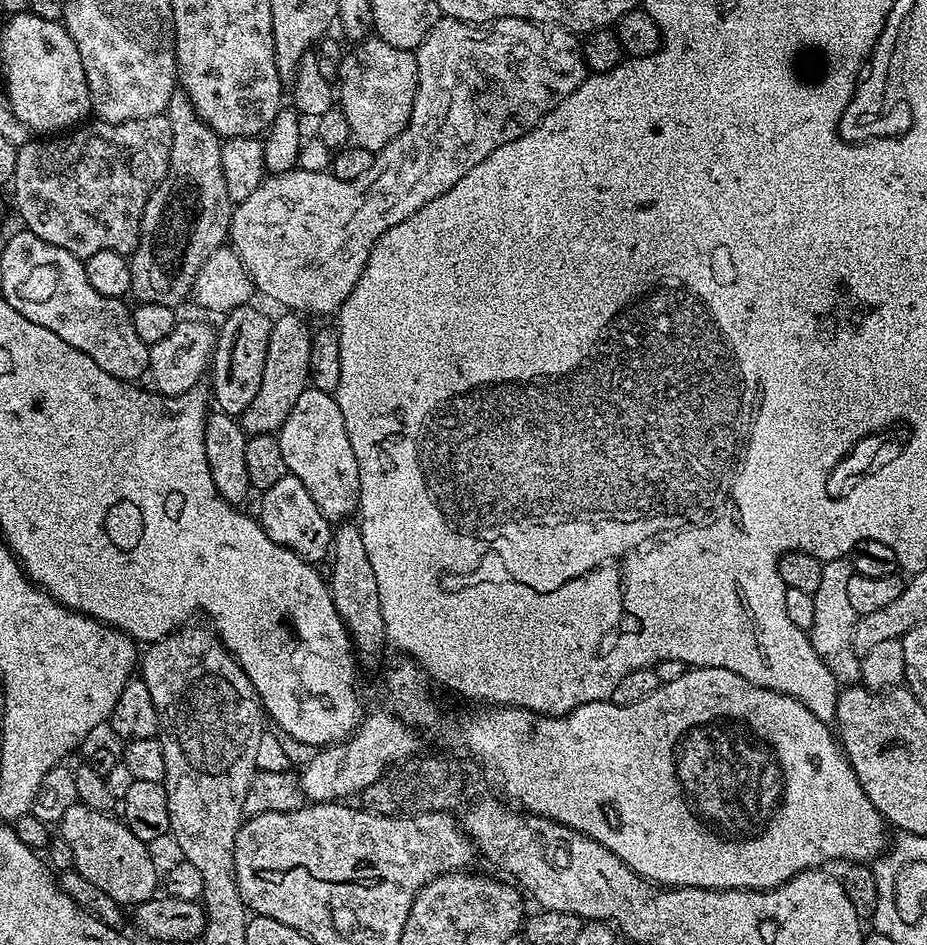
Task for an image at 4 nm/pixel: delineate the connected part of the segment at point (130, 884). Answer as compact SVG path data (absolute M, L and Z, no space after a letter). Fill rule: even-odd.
M77 802L74 806L70 806L70 810L66 810L66 814L62 814L58 832L66 838L70 850L74 850L75 871L80 872L82 878L90 878L90 882L98 886L98 890L110 894L110 898L114 898L117 904L135 906L157 895L158 872L156 876L156 864L152 861L151 850L148 849L151 847L145 841L134 838L134 834L130 834L130 830L124 825L123 819L116 817L115 820L114 817L115 815L106 812L90 810L90 806Z

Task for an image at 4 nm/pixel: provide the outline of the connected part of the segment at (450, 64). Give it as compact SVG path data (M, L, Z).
M451 18L437 20L436 25L430 30L430 34L426 34L426 38L421 42L419 48L415 49L416 61L418 62L418 86L414 94L414 106L408 124L401 130L399 136L395 136L381 152L373 155L370 170L366 170L366 174L362 174L362 178L354 178L353 180L334 178L331 171L328 170L324 170L324 172L293 170L268 174L258 186L258 190L254 190L254 194L250 194L250 198L246 198L233 207L232 225L228 228L230 244L240 255L240 261L243 262L245 270L250 274L255 291L259 295L261 292L262 295L269 296L274 303L281 304L281 309L291 310L297 314L317 312L320 316L328 316L331 312L332 315L339 313L346 298L350 298L350 290L354 290L354 286L370 258L370 250L376 245L378 238L382 238L382 234L386 234L386 230L390 230L394 226L398 226L398 222L410 218L419 208L426 206L426 202L446 194L446 190L450 190L450 186L454 186L454 182L458 182L458 178L462 178L467 172L474 170L474 166L478 166L478 162L482 162L482 158L486 158L491 152L498 150L498 146L506 146L506 142L514 142L514 138L522 138L522 134L529 132L547 112L554 110L554 106L558 106L558 102L562 102L570 94L574 94L574 90L578 90L578 86L582 86L589 71L584 65L584 55L580 45L581 41L564 28L533 24L530 20L506 18L505 20L493 20L483 26L465 24L463 20Z

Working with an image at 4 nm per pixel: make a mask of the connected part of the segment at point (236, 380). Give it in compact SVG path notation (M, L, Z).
M244 304L223 317L224 325L218 328L216 351L212 354L210 378L215 407L228 416L239 417L261 389L262 370L266 366L266 346L270 342L272 320L256 306Z

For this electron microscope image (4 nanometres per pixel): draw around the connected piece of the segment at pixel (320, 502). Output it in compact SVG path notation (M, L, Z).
M311 386L294 402L294 410L286 418L279 430L282 458L286 458L289 473L306 486L310 498L322 510L329 521L336 522L357 511L360 506L360 479L358 478L358 458L354 458L354 450L350 446L350 438L346 434L346 422L342 422L342 410L338 410L338 402L331 392L323 392Z

